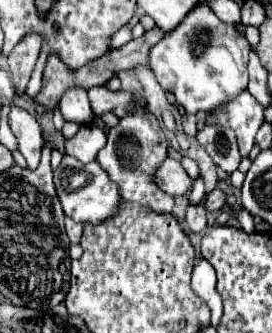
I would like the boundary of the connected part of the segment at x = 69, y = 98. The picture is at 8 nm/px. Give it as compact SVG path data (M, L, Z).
M75 87L75 89L67 91L67 93L63 95L59 107L61 107L61 111L63 111L65 121L75 121L75 123L79 123L79 125L85 125L85 123L89 123L89 121L95 119L85 89Z

